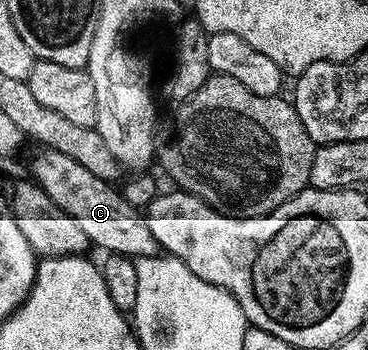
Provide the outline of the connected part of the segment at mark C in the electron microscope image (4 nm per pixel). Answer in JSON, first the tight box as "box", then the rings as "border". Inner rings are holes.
{"box":[30,147,159,258],"border":[[[45,147],[37,151],[30,161],[31,178],[62,211],[71,215],[95,248],[98,246],[103,252],[133,258],[155,257],[159,254],[158,244],[155,236],[148,230],[145,216],[128,203],[111,182],[97,178],[92,171],[88,171],[63,152]]]}

